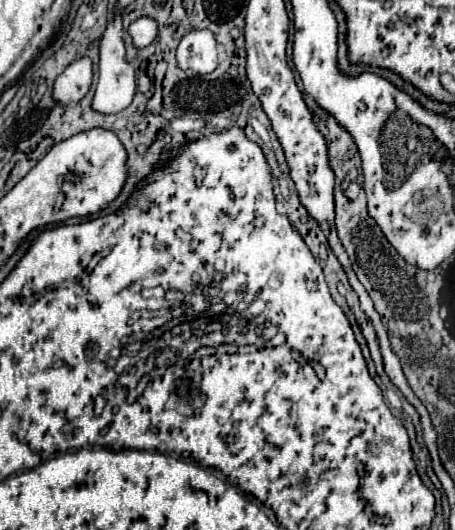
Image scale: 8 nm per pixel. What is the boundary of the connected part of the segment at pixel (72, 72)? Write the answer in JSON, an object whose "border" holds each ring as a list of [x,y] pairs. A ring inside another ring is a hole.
{"border":[[[89,57],[73,61],[55,81],[53,97],[63,107],[69,103],[79,103],[91,87],[93,79],[93,61]]]}

